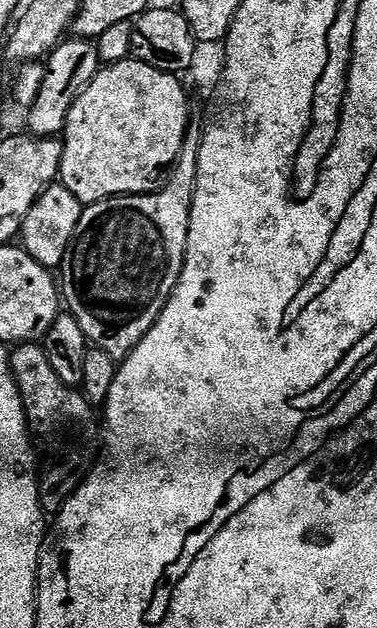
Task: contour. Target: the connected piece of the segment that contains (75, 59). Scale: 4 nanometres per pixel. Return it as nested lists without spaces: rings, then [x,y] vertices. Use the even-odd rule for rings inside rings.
[[[67,37],[51,52],[46,60],[47,72],[45,81],[41,81],[41,93],[37,93],[37,101],[26,112],[30,134],[40,137],[55,137],[62,132],[69,117],[69,109],[81,97],[81,93],[93,81],[93,77],[101,70],[98,46],[90,39]]]

